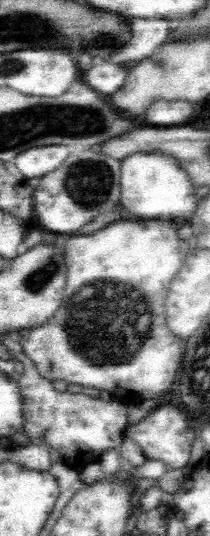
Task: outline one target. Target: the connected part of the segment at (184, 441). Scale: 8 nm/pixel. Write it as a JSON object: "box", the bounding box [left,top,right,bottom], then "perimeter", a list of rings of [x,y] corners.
{"box":[123,403,191,470],"perimeter":[[[162,403],[153,409],[146,418],[140,420],[134,426],[128,426],[123,430],[123,436],[134,440],[140,446],[147,460],[160,460],[164,462],[167,470],[182,468],[188,464],[190,458],[190,442],[186,437],[186,431],[191,427],[187,417],[179,408]]]}

